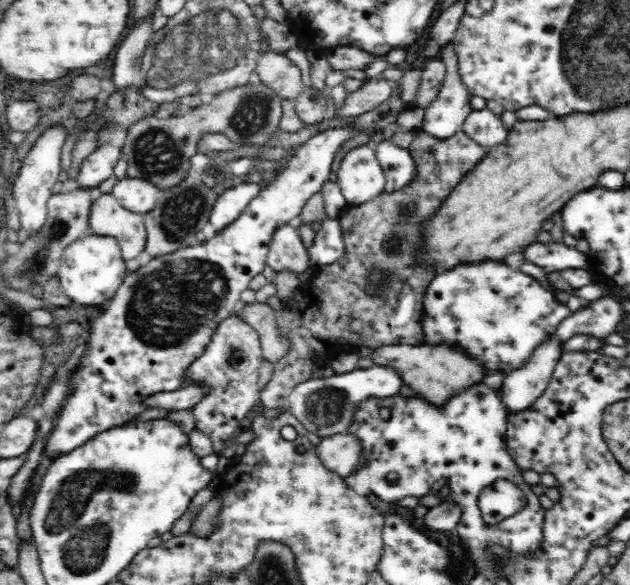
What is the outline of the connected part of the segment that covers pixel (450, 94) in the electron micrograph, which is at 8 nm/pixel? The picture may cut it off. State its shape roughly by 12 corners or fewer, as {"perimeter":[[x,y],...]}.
{"perimeter":[[450,41],[438,51],[446,81],[419,131],[451,138],[473,110]]}

